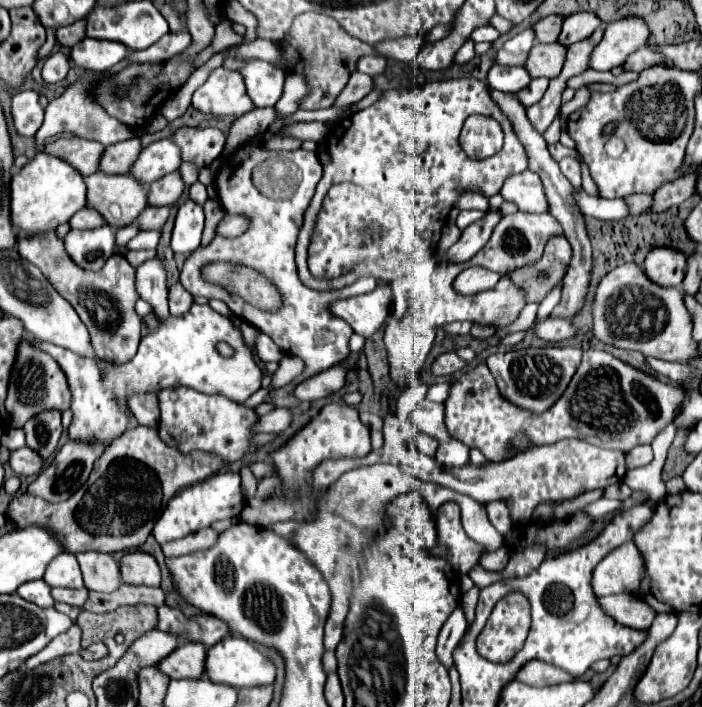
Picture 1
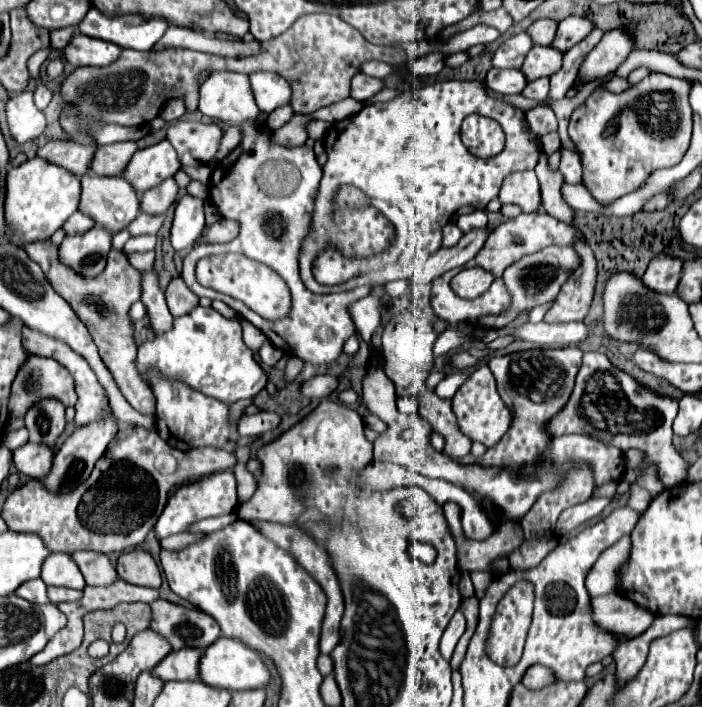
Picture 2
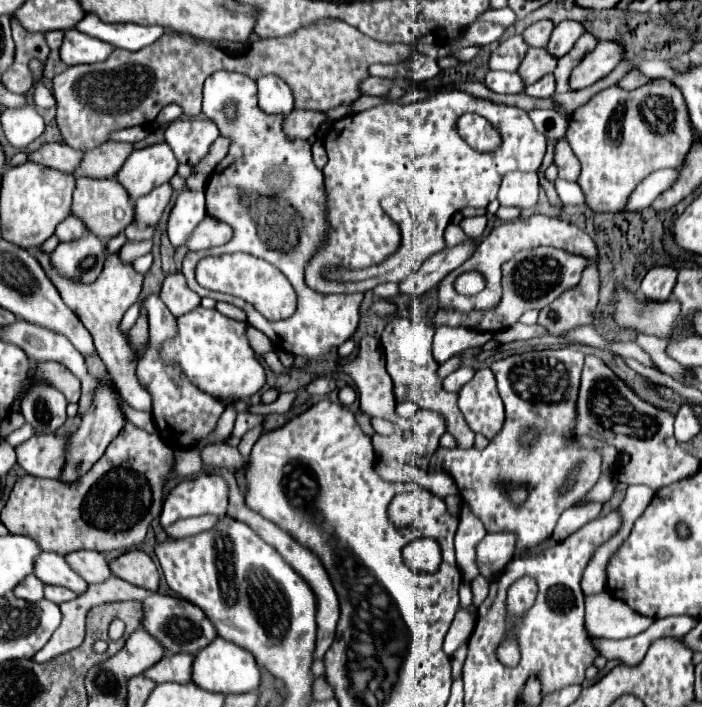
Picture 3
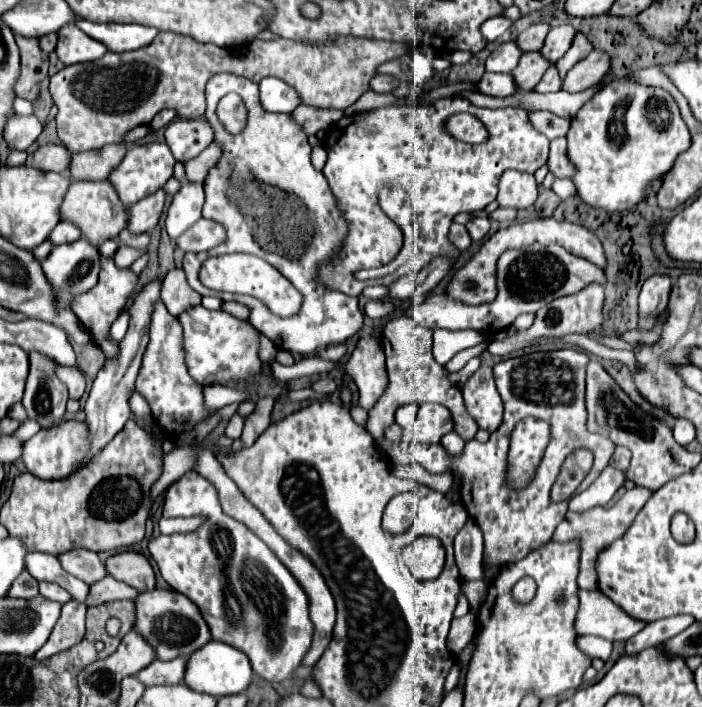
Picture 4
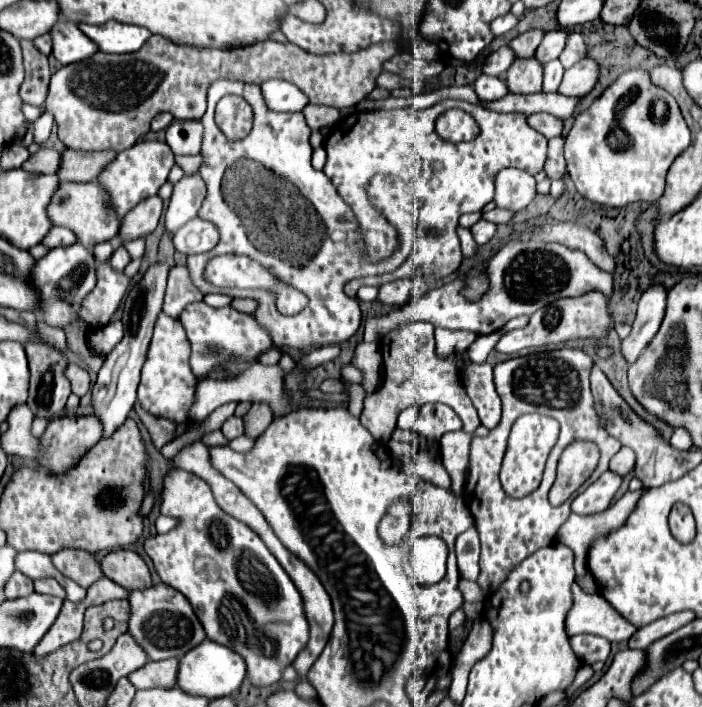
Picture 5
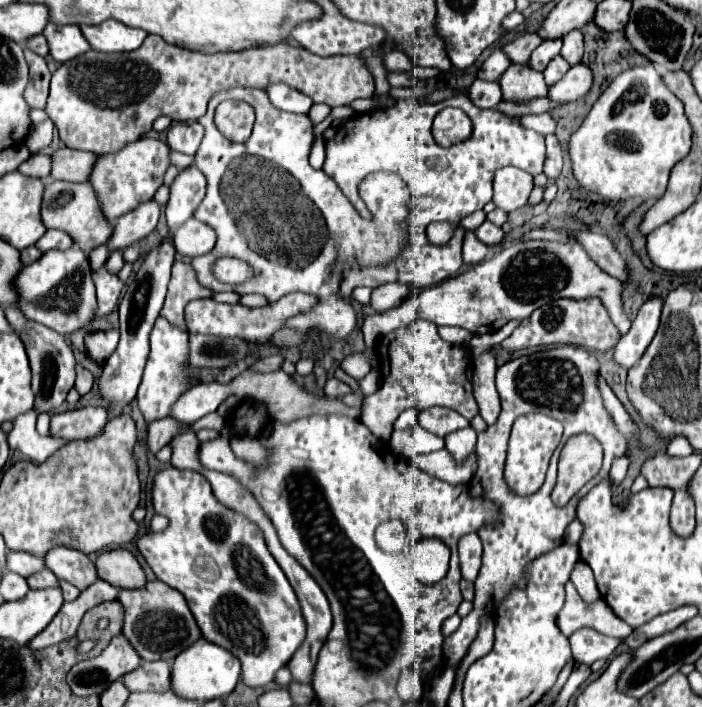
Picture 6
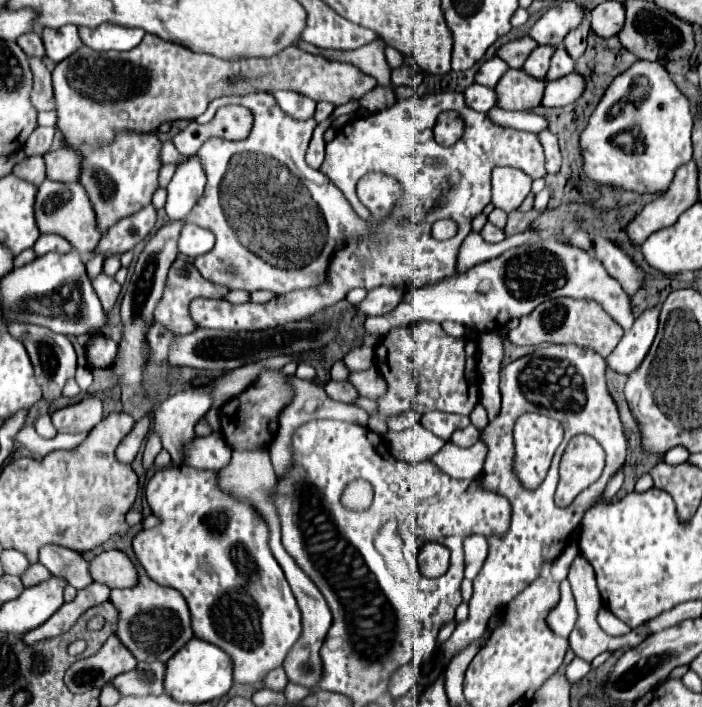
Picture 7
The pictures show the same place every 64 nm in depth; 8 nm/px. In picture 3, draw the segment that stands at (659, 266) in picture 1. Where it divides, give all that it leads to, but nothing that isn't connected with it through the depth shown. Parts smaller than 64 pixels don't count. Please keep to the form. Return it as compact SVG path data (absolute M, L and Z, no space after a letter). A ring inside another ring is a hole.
M670 266L652 268L640 286L640 300L644 302L666 302L676 284L678 272Z

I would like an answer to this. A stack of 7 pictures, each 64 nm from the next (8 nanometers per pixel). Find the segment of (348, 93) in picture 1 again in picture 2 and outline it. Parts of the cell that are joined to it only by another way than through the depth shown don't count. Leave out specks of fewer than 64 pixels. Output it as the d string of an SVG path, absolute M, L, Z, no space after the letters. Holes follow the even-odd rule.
M356 74L352 80L352 98L358 102L366 102L374 94L378 94L382 88L384 88L384 80L378 80L366 74Z

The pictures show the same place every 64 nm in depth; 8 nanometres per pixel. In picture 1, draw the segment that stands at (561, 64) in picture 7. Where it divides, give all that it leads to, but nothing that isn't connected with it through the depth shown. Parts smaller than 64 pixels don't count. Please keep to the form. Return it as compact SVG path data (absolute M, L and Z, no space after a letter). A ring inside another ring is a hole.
M536 78L536 80L532 80L532 82L518 94L518 100L528 108L528 106L536 104L536 102L544 96L546 88L548 88L548 78Z

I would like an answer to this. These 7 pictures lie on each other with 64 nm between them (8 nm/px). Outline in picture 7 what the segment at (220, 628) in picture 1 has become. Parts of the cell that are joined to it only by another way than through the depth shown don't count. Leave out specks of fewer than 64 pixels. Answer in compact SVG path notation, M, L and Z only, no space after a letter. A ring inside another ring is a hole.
M144 572L134 588L110 590L108 598L118 610L116 636L132 652L138 662L166 662L170 660L188 640L194 638L190 626L190 612L184 596L174 590L156 584Z

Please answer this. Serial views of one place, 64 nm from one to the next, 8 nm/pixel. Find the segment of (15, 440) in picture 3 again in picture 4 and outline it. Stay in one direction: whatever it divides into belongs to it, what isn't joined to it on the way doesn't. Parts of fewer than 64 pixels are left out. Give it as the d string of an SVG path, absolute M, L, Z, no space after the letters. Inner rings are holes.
M28 420L26 424L22 424L20 428L18 428L18 432L16 432L16 436L20 436L22 440L30 440L36 432L40 432L40 424L36 422L36 420Z

